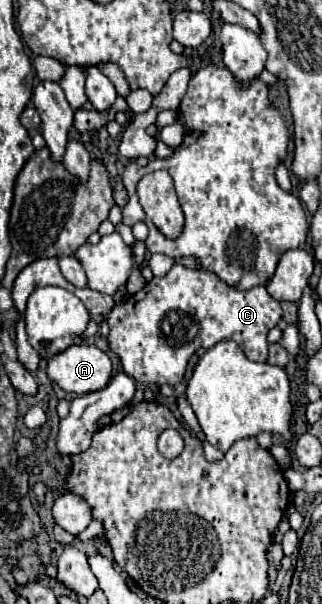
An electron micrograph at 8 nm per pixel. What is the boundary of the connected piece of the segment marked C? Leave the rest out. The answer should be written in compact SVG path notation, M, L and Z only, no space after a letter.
M173 265L165 277L153 277L139 293L115 305L109 313L109 347L121 359L127 375L141 383L179 385L191 355L221 339L233 339L251 361L267 361L267 333L281 319L281 303L265 287L241 291L223 283L211 271L191 271Z

